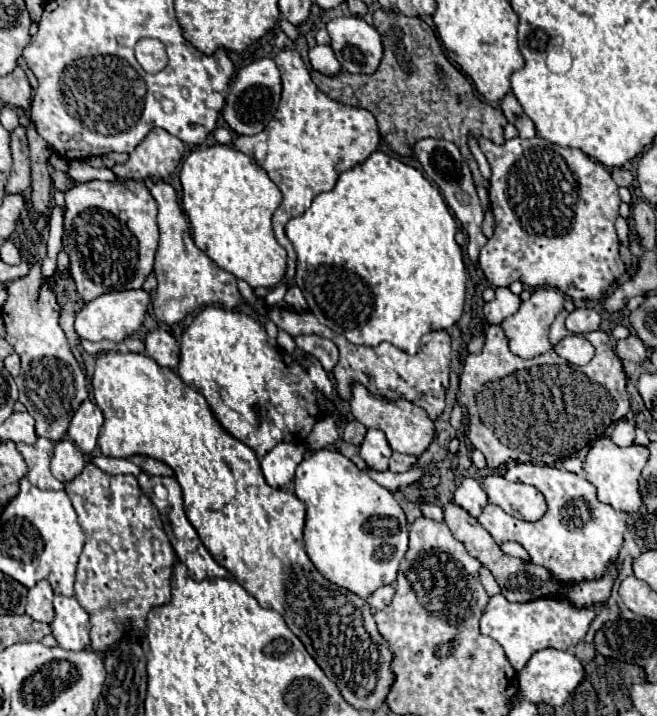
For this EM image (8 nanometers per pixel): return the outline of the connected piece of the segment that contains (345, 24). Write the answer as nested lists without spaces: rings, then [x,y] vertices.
[[[360,15],[336,17],[326,23],[332,39],[330,47],[348,73],[374,73],[382,59],[382,41],[378,31]]]

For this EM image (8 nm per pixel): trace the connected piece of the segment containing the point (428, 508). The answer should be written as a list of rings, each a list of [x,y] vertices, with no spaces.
[[[422,503],[422,513],[424,513],[426,517],[434,519],[434,521],[440,521],[440,523],[442,523],[442,519],[444,519],[442,507],[438,507],[438,505],[434,505],[434,503]]]

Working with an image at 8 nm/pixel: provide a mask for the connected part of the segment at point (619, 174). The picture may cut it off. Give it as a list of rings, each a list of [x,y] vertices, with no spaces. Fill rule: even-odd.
[[[612,169],[612,179],[614,179],[620,187],[630,187],[632,181],[634,181],[632,173],[626,171],[626,169]]]

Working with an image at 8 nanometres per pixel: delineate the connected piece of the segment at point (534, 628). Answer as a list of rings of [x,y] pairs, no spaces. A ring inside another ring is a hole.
[[[494,595],[490,597],[480,617],[480,633],[500,643],[512,667],[520,671],[528,663],[532,653],[540,649],[552,647],[566,651],[568,647],[582,641],[592,619],[594,619],[594,609],[576,609],[568,601],[540,599],[530,603],[510,603],[508,599],[504,599],[504,595]]]

